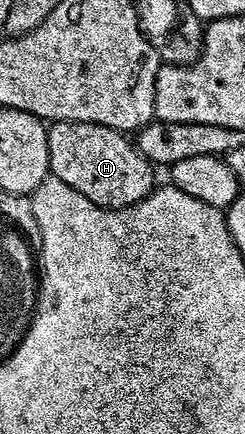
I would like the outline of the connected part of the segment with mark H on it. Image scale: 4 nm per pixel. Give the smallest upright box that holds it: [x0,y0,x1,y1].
[47,123,155,207]

